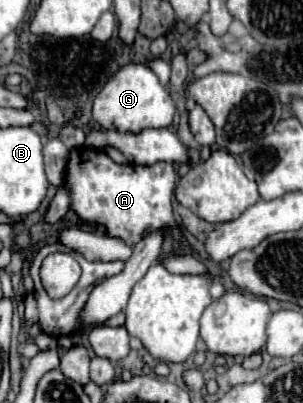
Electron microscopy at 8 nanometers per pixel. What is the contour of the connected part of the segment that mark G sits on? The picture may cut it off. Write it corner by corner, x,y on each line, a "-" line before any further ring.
130,63
122,67
114,77
108,79
108,83
102,87
102,91
94,97
92,117
102,129
120,129
120,131
132,131
140,133
150,127
168,127
172,123
172,117
176,113
176,105
170,99
170,93
166,87
160,85
158,77
148,69
144,63

